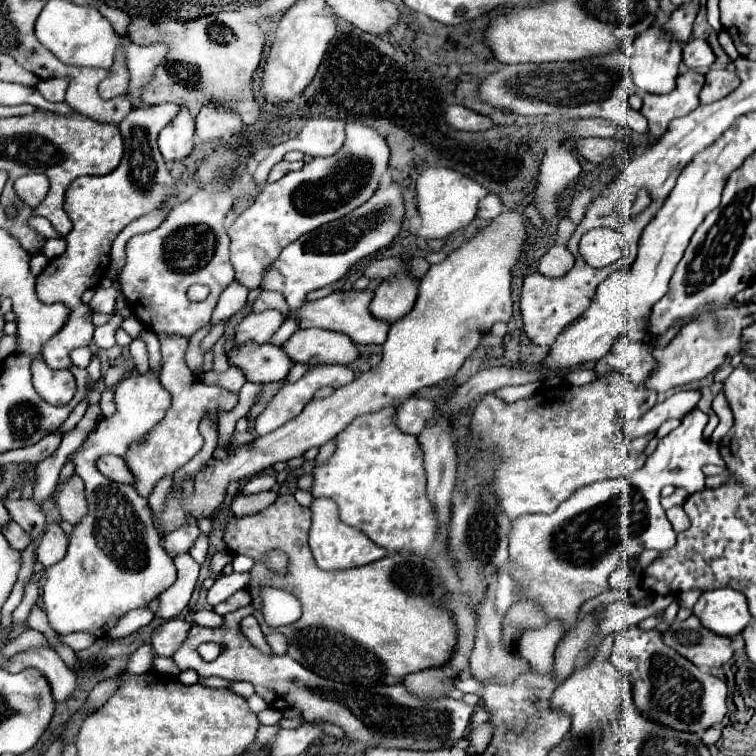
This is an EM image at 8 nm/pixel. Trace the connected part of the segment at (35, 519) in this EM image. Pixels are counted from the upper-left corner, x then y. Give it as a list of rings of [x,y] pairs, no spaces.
[[[6,500],[6,508],[16,524],[20,524],[26,532],[38,538],[46,526],[46,514],[42,506],[32,500]]]

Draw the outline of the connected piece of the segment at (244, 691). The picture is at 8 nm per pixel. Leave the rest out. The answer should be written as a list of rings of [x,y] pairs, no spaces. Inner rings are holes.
[[[246,681],[231,682],[230,690],[244,698],[248,698],[255,693],[252,684]]]

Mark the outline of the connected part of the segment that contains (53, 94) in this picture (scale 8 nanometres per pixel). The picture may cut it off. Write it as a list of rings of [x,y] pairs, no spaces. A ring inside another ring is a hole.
[[[52,78],[40,80],[36,87],[46,100],[57,103],[64,101],[68,83],[69,78]]]

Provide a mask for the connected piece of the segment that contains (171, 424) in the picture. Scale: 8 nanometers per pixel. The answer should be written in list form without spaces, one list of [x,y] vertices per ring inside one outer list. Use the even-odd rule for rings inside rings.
[[[156,334],[162,344],[162,372],[160,382],[170,392],[172,404],[168,408],[168,414],[160,420],[158,426],[154,426],[148,436],[138,440],[128,448],[124,454],[124,462],[128,464],[128,470],[134,476],[134,486],[140,496],[148,498],[152,492],[152,486],[160,482],[160,478],[172,476],[176,470],[180,470],[188,460],[192,460],[204,446],[204,438],[200,436],[200,420],[208,414],[216,414],[220,408],[234,408],[238,402],[238,396],[232,392],[226,392],[220,386],[208,386],[200,378],[196,378],[188,366],[184,364],[184,352],[188,342],[182,336],[174,334]]]

